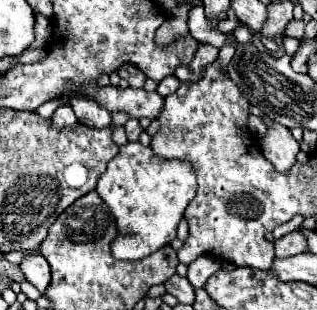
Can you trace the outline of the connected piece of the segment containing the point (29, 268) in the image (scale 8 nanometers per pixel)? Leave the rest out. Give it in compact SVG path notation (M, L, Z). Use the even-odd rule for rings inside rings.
M25 255L23 261L19 263L19 269L23 271L25 279L31 285L35 285L41 293L45 293L49 279L51 279L51 269L43 255Z

